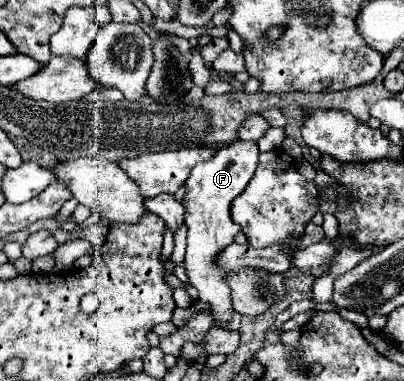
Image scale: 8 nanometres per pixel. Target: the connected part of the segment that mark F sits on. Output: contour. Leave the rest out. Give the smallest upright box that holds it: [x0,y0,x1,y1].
[184,142,258,322]

